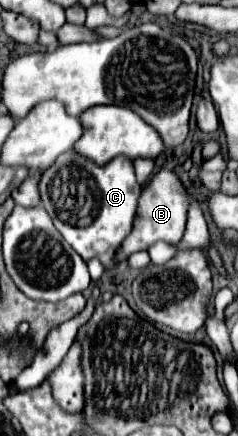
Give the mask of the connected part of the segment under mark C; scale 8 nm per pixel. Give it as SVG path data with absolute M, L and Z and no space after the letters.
M69 150L39 176L41 204L49 212L55 228L69 246L83 258L99 258L107 270L115 266L115 250L133 228L141 186L135 180L131 158L113 158L99 166L93 160Z

